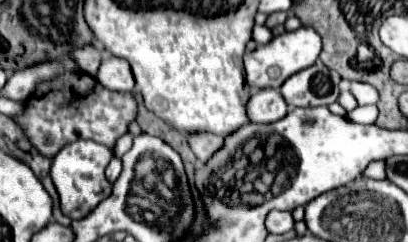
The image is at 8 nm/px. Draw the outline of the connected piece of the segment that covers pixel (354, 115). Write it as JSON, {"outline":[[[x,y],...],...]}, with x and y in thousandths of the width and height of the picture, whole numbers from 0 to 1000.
{"outline":[[[877,438],[850,467],[850,492],[880,512],[917,512],[926,467],[922,438]]]}

